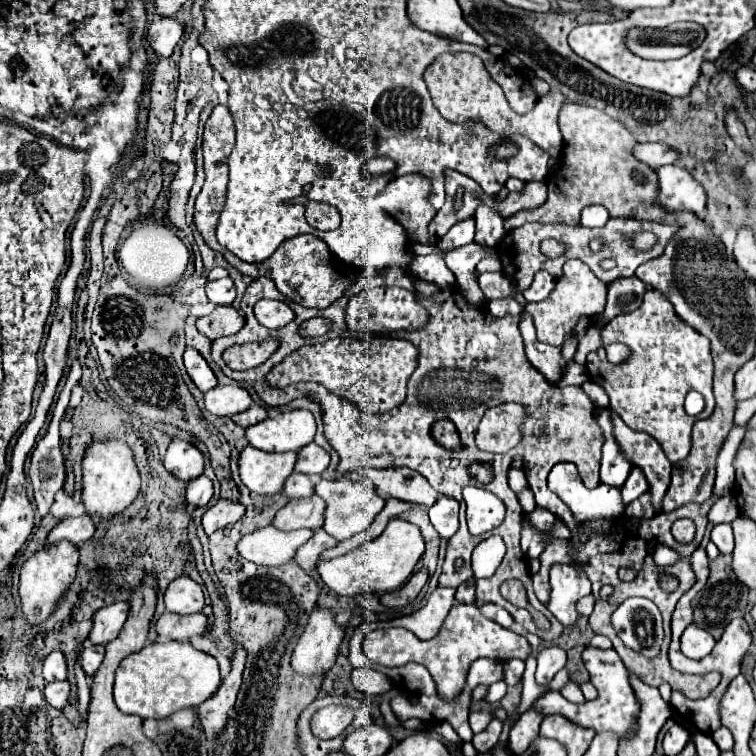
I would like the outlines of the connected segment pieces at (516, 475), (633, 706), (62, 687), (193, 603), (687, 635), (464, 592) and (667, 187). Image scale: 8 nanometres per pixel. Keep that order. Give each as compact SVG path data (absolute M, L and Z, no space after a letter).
M511 468L508 472L508 484L516 494L526 488L528 482L523 469Z
M586 649L582 653L582 659L584 659L584 665L590 673L592 685L598 689L598 697L594 701L586 701L582 705L576 705L576 703L570 703L568 699L564 699L560 693L550 691L544 697L536 699L536 707L542 709L542 713L546 713L546 715L558 713L558 715L566 717L568 721L572 721L580 727L594 729L596 733L610 731L610 733L616 733L618 739L630 737L636 729L636 717L638 717L638 711L640 711L640 701L638 701L638 697L636 697L636 693L630 685L630 673L624 667L620 655L614 649L608 649L608 651Z
M68 681L48 683L46 689L44 689L44 697L46 697L46 701L48 701L52 707L62 709L62 707L68 703L68 697L70 697L70 683L68 683Z
M176 577L164 593L164 603L166 611L178 615L198 613L204 609L204 593L202 587L190 577Z
M696 625L686 627L682 635L682 653L690 659L706 657L714 649L714 645L716 645L714 637L706 629L700 629Z
M462 583L462 585L456 589L456 601L458 601L458 603L474 603L474 589L472 589L472 585Z
M664 165L658 171L658 205L670 213L690 211L704 219L706 193L702 185L678 165Z

